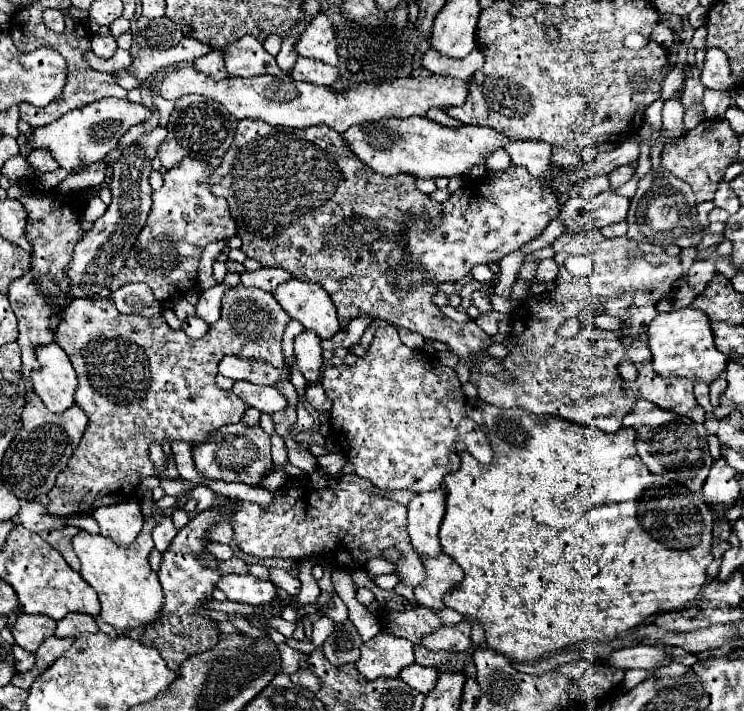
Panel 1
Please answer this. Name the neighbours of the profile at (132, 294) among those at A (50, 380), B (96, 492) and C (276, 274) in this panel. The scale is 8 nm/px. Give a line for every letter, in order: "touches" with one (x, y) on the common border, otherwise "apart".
A: apart
B: touches (130, 314)
C: apart

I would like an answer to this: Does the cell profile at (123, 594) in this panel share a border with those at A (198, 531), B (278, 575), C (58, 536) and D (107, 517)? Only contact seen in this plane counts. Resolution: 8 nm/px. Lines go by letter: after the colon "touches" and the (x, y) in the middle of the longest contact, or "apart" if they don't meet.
A: touches (159, 610)
B: apart
C: touches (74, 551)
D: touches (120, 543)

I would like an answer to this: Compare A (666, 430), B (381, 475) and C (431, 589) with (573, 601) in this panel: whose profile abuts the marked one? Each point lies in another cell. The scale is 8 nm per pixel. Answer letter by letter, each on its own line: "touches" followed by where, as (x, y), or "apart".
A: touches (636, 442)
B: touches (469, 452)
C: touches (459, 582)

